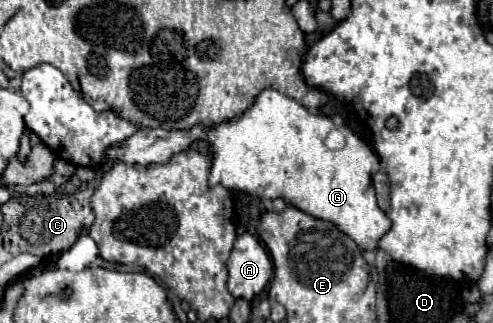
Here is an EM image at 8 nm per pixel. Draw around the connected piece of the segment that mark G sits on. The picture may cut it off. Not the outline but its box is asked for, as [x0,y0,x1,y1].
[102,88,390,250]

